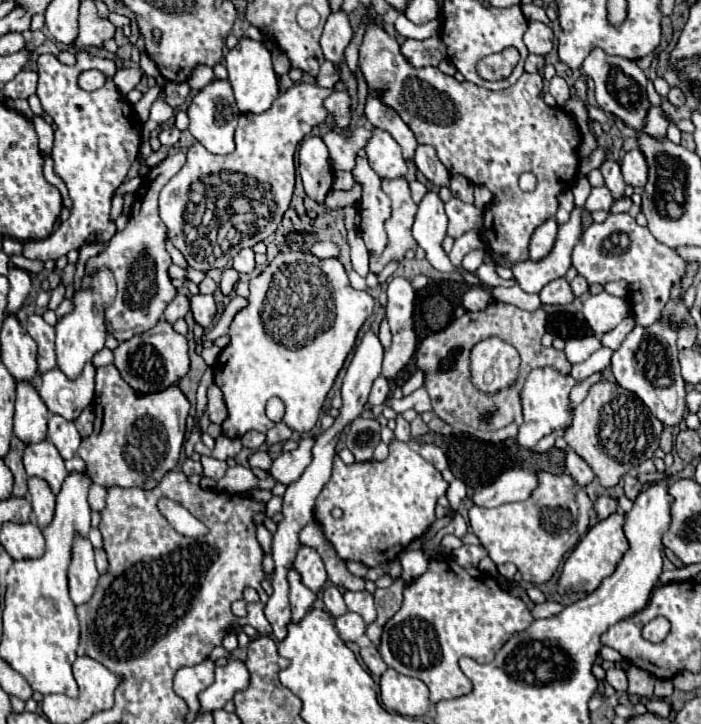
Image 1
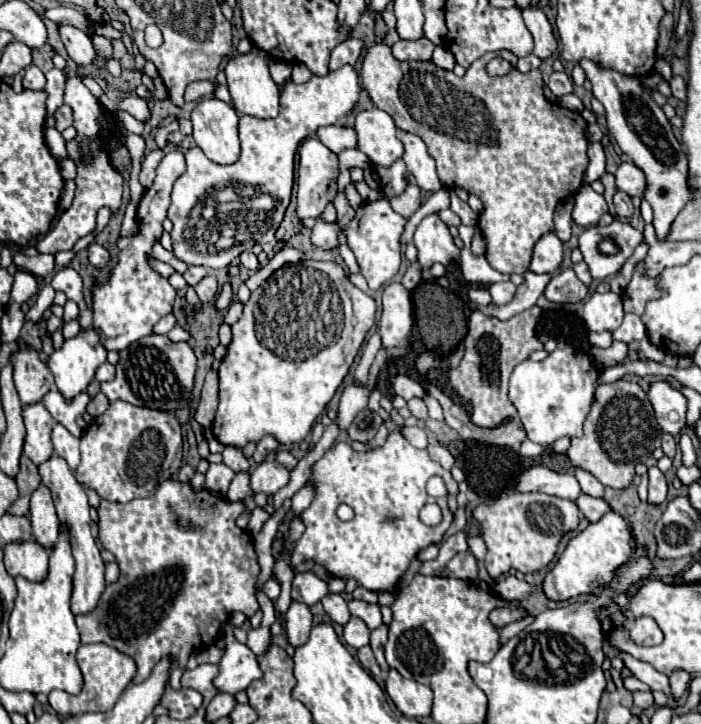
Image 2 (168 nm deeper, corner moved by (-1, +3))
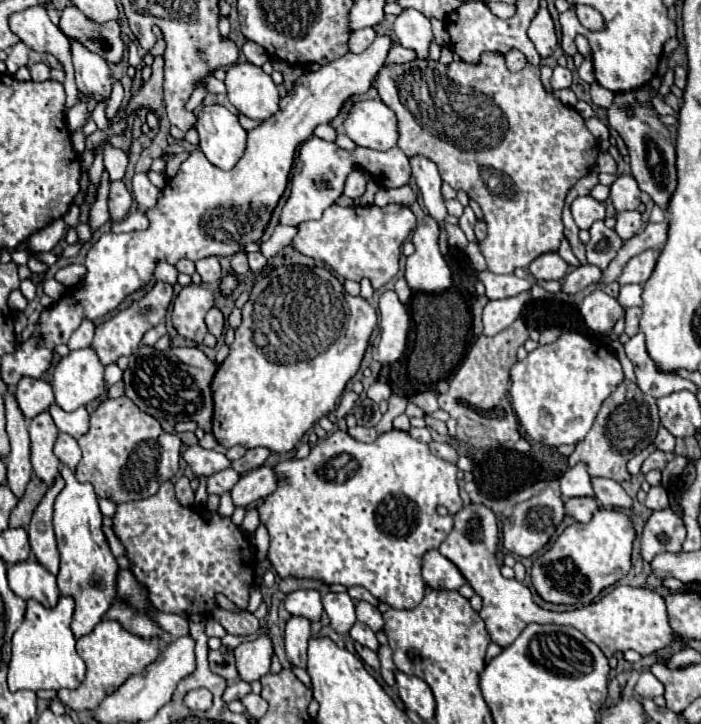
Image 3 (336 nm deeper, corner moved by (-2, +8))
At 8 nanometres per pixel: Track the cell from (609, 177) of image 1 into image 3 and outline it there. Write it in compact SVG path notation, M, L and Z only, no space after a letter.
M618 212L616 214L616 232L622 240L630 240L632 236L636 236L640 226L642 226L640 212Z

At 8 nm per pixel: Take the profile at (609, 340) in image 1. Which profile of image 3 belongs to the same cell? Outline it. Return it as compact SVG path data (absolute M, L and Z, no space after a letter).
M628 308L626 310L626 334L628 336L638 334L638 320L640 320L640 316L642 316L640 308Z

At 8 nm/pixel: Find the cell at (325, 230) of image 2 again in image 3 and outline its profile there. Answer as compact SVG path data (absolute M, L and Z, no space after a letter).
M332 204L324 210L320 220L304 222L298 226L298 234L292 240L292 248L304 256L310 256L318 262L324 262L332 272L342 276L344 280L354 280L360 282L362 278L368 278L372 282L372 288L378 290L384 284L388 284L396 274L398 274L398 258L404 240L416 226L416 216L408 206L398 206L398 204L388 204L384 208L378 206L348 206L342 208L338 204Z

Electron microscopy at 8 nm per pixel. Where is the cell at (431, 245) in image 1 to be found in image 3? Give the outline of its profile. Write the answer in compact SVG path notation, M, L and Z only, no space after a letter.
M426 216L412 234L414 254L406 260L406 282L412 292L440 294L452 286L452 276L446 260L438 250L440 224Z

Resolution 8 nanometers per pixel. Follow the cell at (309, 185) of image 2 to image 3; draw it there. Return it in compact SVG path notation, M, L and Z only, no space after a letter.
M312 136L298 150L298 160L296 160L292 182L290 182L290 196L282 208L278 222L298 226L300 222L306 222L306 220L318 220L322 212L340 198L346 176L352 170L362 170L370 174L370 178L384 188L400 188L408 184L412 176L410 160L398 146L392 146L386 152L376 152L362 146L356 146L354 150L342 150L334 142L326 142L322 138Z

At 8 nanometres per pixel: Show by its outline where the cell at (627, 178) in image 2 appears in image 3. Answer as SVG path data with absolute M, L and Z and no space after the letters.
M618 176L610 188L610 198L616 212L638 210L640 206L640 188L632 176Z

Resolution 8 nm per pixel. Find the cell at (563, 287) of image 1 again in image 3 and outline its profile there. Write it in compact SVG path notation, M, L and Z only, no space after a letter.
M584 264L584 266L572 270L572 272L564 278L562 292L566 292L566 294L576 294L576 292L588 288L590 284L598 282L600 276L602 276L602 270L600 270L600 268L596 268L596 266L592 266L592 264Z

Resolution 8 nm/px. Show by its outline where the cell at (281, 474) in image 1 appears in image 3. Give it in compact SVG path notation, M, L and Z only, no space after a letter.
M260 466L248 474L244 474L238 484L232 488L234 506L250 506L256 500L272 494L276 490L276 474L268 466Z

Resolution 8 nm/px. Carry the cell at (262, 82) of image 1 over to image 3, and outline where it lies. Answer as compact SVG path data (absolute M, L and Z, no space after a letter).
M234 64L226 72L230 104L252 120L268 120L278 112L278 88L262 68L254 64Z

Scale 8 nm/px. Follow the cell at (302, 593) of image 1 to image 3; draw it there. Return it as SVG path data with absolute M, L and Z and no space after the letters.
M292 616L286 624L286 658L290 666L300 666L306 670L308 640L310 640L310 622Z

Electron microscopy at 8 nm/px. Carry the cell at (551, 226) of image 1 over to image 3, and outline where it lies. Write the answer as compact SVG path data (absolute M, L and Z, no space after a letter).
M548 252L544 256L538 256L528 270L538 280L562 280L568 274L568 264L560 260L556 252Z

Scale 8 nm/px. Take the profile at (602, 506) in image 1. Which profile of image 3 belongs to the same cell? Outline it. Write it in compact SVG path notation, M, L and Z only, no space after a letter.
M568 498L564 506L566 506L566 512L576 522L588 522L592 514L598 510L598 502L594 498Z

